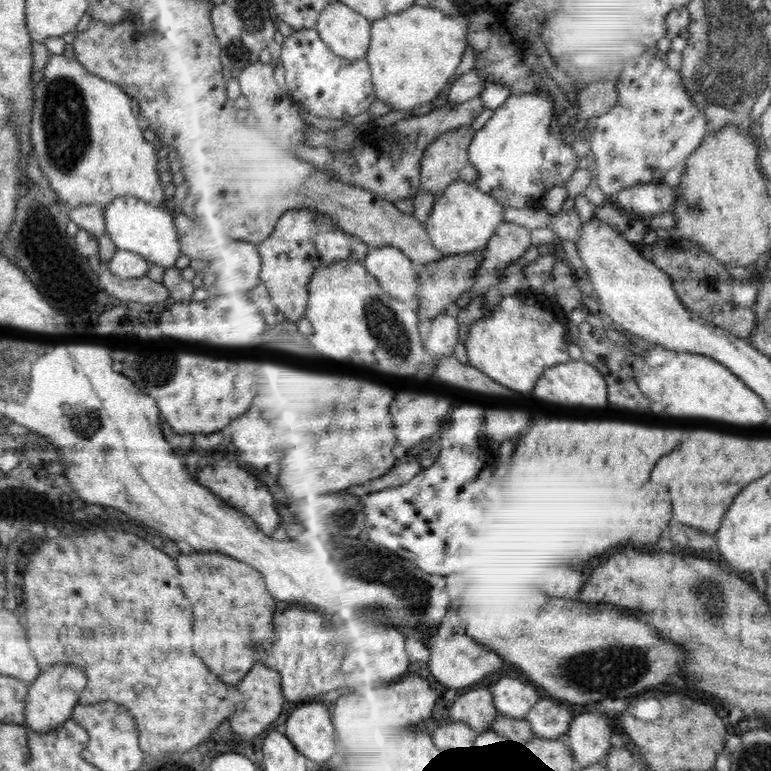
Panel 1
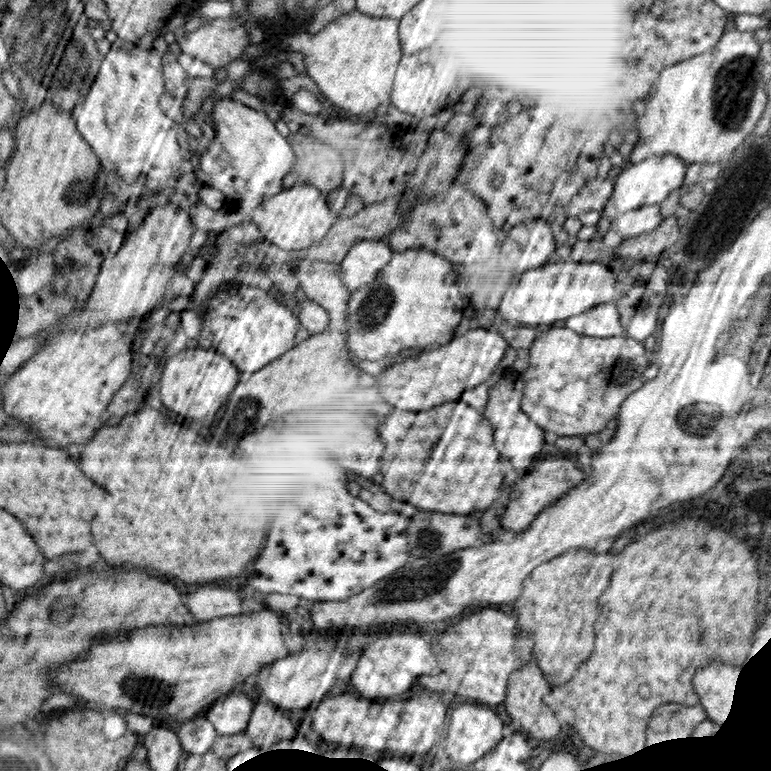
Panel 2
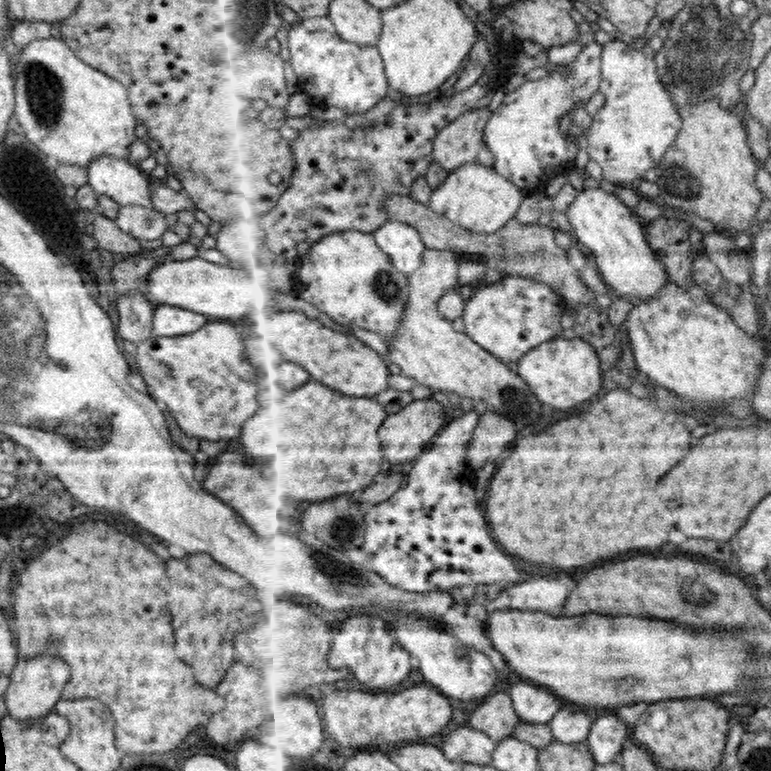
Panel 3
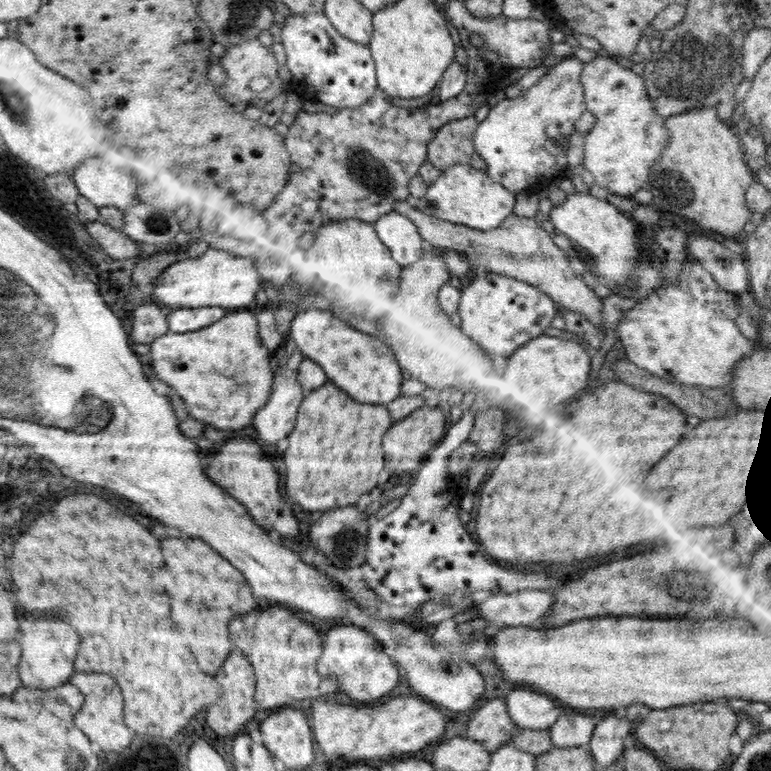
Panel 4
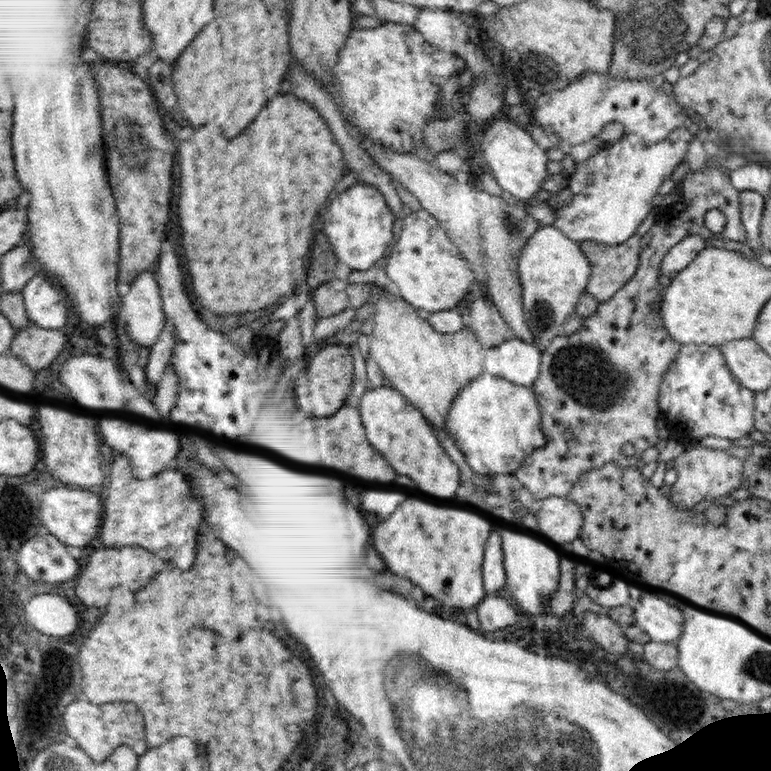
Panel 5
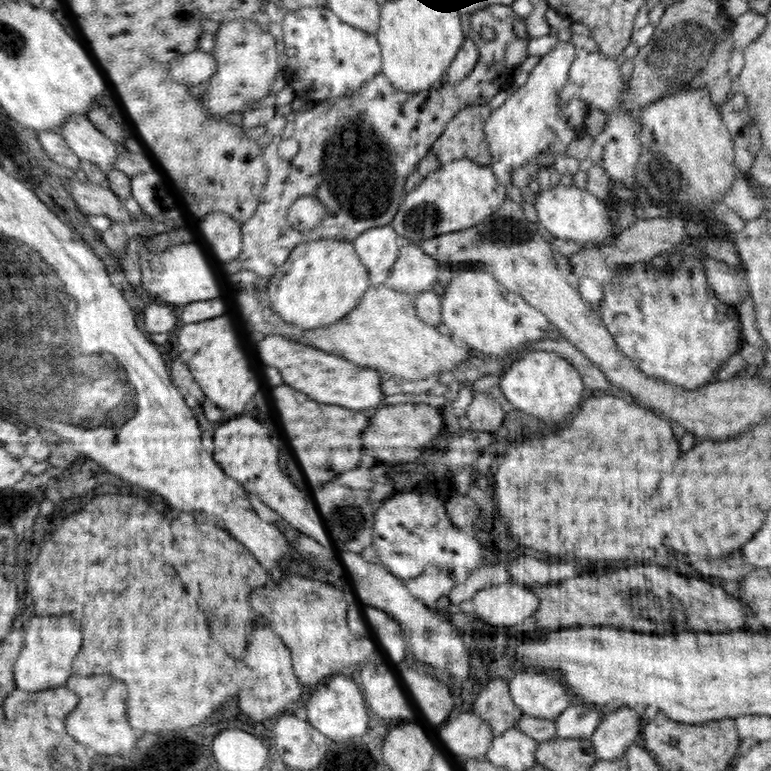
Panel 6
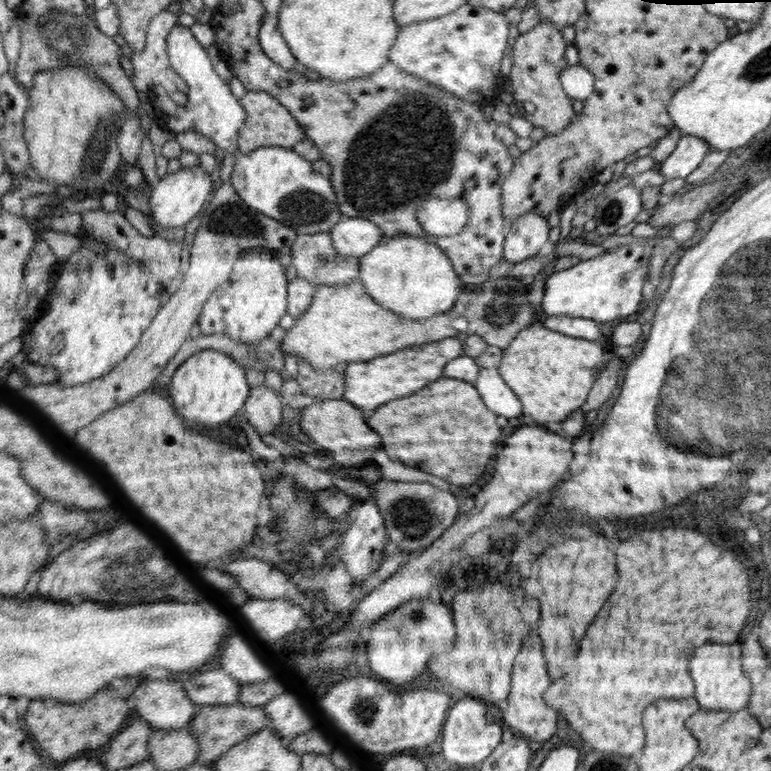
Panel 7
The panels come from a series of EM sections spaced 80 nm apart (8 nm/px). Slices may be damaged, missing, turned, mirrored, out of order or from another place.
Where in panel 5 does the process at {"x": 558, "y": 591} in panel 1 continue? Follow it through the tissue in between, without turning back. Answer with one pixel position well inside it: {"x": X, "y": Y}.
{"x": 145, "y": 319}

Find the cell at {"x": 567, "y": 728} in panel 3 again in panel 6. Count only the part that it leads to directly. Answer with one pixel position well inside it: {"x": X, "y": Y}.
{"x": 578, "y": 722}

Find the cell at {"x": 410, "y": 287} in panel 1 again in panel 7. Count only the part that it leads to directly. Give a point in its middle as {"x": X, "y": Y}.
{"x": 352, "y": 238}

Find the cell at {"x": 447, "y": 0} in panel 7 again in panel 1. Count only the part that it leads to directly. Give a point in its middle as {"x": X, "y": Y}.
{"x": 346, "y": 32}

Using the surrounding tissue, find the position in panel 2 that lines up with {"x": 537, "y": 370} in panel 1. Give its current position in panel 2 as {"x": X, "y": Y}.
{"x": 227, "y": 355}

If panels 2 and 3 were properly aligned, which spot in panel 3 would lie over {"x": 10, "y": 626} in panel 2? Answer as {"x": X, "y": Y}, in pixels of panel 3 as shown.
{"x": 760, "y": 617}

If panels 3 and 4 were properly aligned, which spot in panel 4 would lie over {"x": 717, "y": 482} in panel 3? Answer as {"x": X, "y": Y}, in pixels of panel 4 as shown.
{"x": 711, "y": 471}

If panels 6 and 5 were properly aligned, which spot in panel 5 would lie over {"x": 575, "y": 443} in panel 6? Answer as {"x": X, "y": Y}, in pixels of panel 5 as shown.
{"x": 302, "y": 205}

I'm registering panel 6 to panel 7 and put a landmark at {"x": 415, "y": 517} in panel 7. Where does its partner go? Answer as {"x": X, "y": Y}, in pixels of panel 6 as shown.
{"x": 344, "y": 521}

